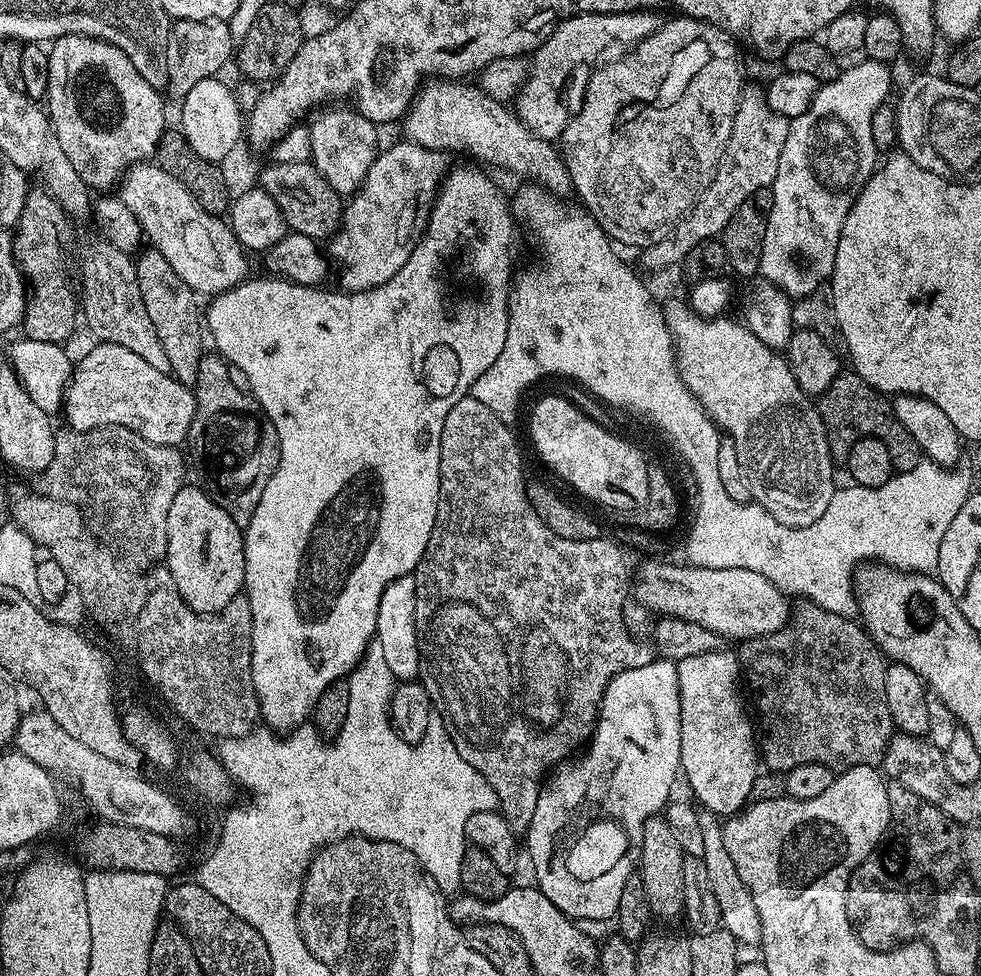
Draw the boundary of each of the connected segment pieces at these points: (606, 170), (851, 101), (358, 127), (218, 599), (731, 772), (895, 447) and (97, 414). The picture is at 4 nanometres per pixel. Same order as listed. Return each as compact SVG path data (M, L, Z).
M676 18L673 24L661 23L659 30L635 45L629 51L632 53L625 60L620 60L617 64L608 64L605 68L597 67L587 77L589 80L584 88L584 101L581 102L577 112L575 109L574 115L564 128L562 155L564 165L568 168L572 179L575 195L580 195L581 202L585 204L581 205L617 245L629 244L632 248L643 250L654 242L666 238L672 233L673 228L691 212L700 195L706 190L706 186L710 186L716 167L720 164L722 154L726 150L726 142L730 142L730 130L734 126L734 114L740 101L740 92L746 87L744 68L740 65L740 52L736 48L739 48L737 41L729 38L720 29L712 27L711 24L705 24L702 20Z
M864 59L861 64L843 69L834 79L821 83L816 97L800 116L791 117L786 146L778 158L778 174L772 183L772 209L768 215L766 238L762 238L762 262L759 275L791 298L819 292L832 279L834 254L838 254L838 238L850 214L856 196L878 167L878 149L870 131L870 118L876 108L885 107L892 88L892 72L882 60Z
M332 106L324 111L319 113L321 116L316 121L307 125L309 138L306 141L306 147L312 151L310 162L318 170L318 174L336 192L339 192L341 197L348 198L364 183L370 166L377 158L376 132L378 125L348 106Z
M182 487L178 494L174 494L174 502L170 502L166 567L170 570L174 586L186 606L203 616L213 616L215 612L230 606L235 596L241 595L244 587L244 533L241 525L236 524L234 518L230 518L226 510L222 510L222 506L218 506L208 497L203 487Z
M724 651L694 654L692 658L682 658L676 664L680 691L680 770L683 779L688 779L696 795L695 803L701 809L715 813L718 818L731 818L749 803L752 794L758 771L758 736L745 697L744 700L740 697L742 673L737 653Z
M841 370L830 386L819 397L820 417L826 426L828 445L833 461L847 461L850 446L867 436L878 438L890 450L890 462L896 472L909 472L920 465L922 453L918 442L910 438L910 430L898 422L892 409L892 400L866 382L855 370Z
M103 342L93 345L80 361L75 361L72 377L64 389L62 415L68 419L67 427L73 432L89 432L95 428L125 428L146 438L151 444L183 445L188 439L190 422L194 422L195 391L168 372L154 370L150 362L138 358L138 354L126 350L126 346Z

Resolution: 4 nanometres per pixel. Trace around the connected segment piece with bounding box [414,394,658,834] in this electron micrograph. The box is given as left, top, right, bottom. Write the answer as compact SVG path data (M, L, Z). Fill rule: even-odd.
M471 394L452 407L446 414L446 422L442 426L442 442L440 443L440 501L438 514L434 522L434 530L430 534L430 542L422 554L419 566L414 573L416 577L416 601L414 602L414 618L418 634L418 650L420 651L420 675L425 690L438 705L439 715L444 717L444 725L448 728L450 738L490 782L497 795L501 816L506 818L510 830L517 834L527 833L530 818L534 816L534 806L538 804L538 794L546 777L556 765L573 755L575 744L583 745L591 737L596 728L596 718L600 714L600 703L604 697L606 686L627 668L646 666L657 659L656 645L650 639L654 623L647 608L636 599L634 591L635 560L626 549L612 540L597 538L595 540L571 540L562 538L550 530L550 526L532 509L528 500L528 484L524 480L524 460L520 457L520 448L512 437L513 429L503 424L499 418L482 402L478 402Z

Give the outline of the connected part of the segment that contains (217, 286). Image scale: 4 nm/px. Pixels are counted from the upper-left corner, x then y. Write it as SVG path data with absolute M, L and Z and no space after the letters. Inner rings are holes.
M155 162L136 164L128 169L118 185L118 197L141 224L143 235L148 240L152 239L149 241L160 251L162 258L170 262L170 270L174 270L174 274L178 274L178 278L182 278L182 282L186 282L186 286L190 286L193 292L201 297L211 298L249 279L248 256L229 225L217 213L202 210L202 206L196 204L186 186L182 186L178 178L166 174L166 170L159 168Z

